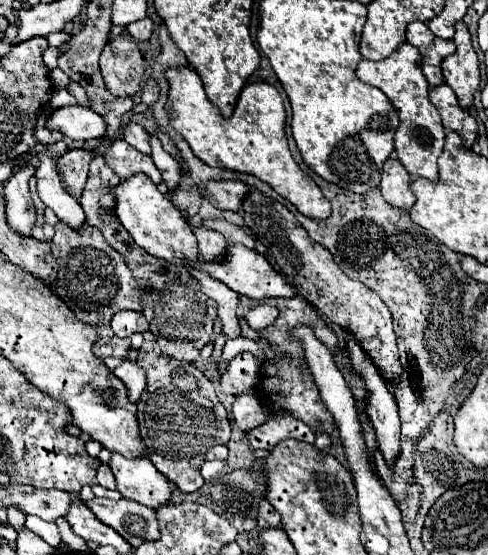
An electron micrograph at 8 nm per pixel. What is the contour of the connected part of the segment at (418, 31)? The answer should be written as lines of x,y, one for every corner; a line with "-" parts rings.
413,21
407,27
407,43
419,49
423,57
423,75
429,81
429,85
439,85
443,83
441,75
441,61
455,51
453,41
443,41
437,35
431,33
427,23

